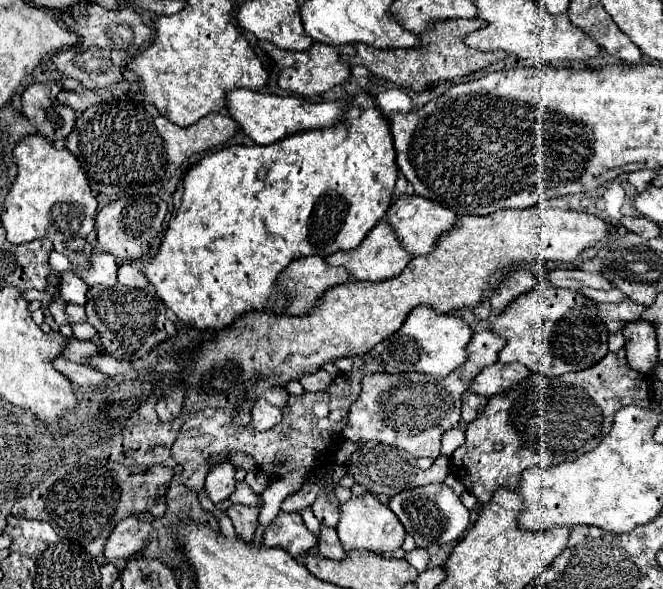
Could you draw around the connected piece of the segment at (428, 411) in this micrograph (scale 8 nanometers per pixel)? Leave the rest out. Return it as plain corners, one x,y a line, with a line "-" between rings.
492,329
476,331
472,335
472,343
468,345
468,359
464,365
454,369
448,377
438,379
424,373
372,373
362,377
362,393
352,403
348,413
348,423
342,431
342,435
354,443
362,441
378,441
384,445
392,445
398,449
408,451
414,457
430,457
436,459
440,455
440,437
444,431
460,425
460,397
468,389
468,383
482,371
482,367
488,367
492,361
498,359
498,353
506,345
504,337
494,333

